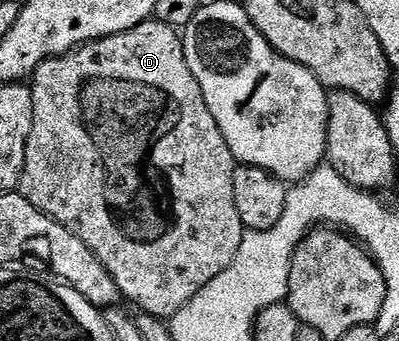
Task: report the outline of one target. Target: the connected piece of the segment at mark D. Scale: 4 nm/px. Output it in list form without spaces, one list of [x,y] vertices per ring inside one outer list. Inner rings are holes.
[[[149,21],[138,25],[134,29],[130,29],[126,33],[118,33],[105,39],[96,39],[93,43],[83,43],[82,46],[75,47],[73,51],[68,51],[65,55],[56,55],[53,59],[47,59],[44,63],[41,63],[31,76],[30,86],[32,88],[32,96],[34,97],[34,125],[30,129],[30,137],[26,141],[26,157],[24,158],[24,168],[22,169],[22,177],[20,178],[20,186],[18,188],[19,194],[23,195],[26,201],[30,201],[30,205],[34,205],[41,213],[50,216],[54,221],[58,221],[66,230],[74,233],[74,237],[78,237],[89,247],[94,253],[94,257],[98,257],[98,261],[102,263],[106,273],[110,275],[114,285],[118,287],[121,296],[125,300],[129,299],[136,306],[136,309],[152,315],[154,319],[171,320],[173,315],[177,315],[196,296],[198,289],[210,285],[210,281],[214,281],[214,277],[218,277],[218,273],[225,271],[234,261],[234,257],[238,257],[238,249],[242,245],[246,234],[242,217],[238,217],[238,205],[234,205],[234,173],[238,164],[235,157],[230,153],[230,145],[226,145],[226,137],[222,137],[222,129],[218,129],[218,121],[214,121],[214,117],[206,105],[206,97],[202,93],[194,73],[190,73],[190,65],[186,61],[184,40],[181,32],[170,25]]]

